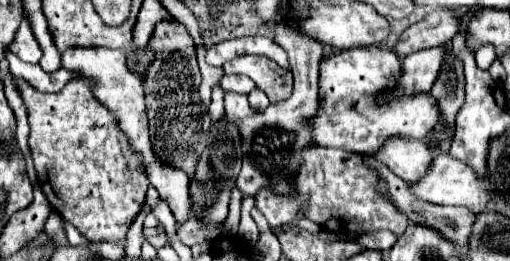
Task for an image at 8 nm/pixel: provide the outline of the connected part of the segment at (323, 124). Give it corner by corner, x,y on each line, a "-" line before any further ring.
369,46
353,48
321,60
319,70
319,110
313,120
313,140
319,146
343,148
357,154
375,154
393,136
407,140
425,140
429,148
449,136
447,124
441,116
437,100
431,94
417,94
417,98
401,98
401,102
381,102
385,90
397,86
401,60
395,52

